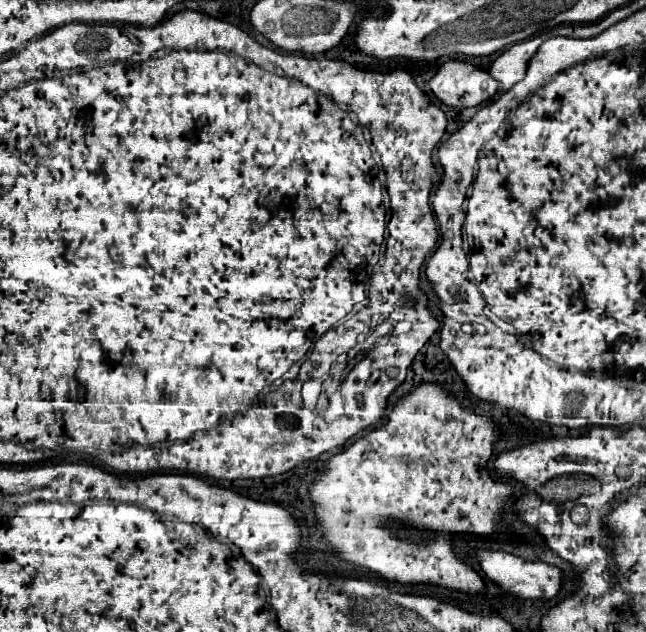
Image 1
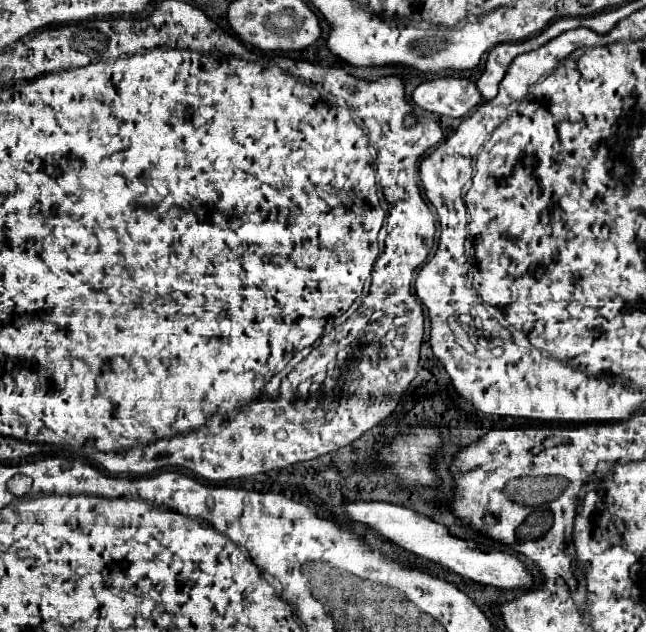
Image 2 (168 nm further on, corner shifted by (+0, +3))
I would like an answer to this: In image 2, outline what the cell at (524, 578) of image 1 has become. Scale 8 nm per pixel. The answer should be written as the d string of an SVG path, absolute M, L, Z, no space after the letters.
M353 499L353 501L343 501L343 507L347 511L347 515L353 521L365 523L373 529L377 529L383 537L391 539L393 543L397 543L399 547L429 559L433 563L439 563L451 571L455 571L461 577L473 579L477 583L483 585L493 585L499 589L529 589L533 585L533 579L529 575L529 571L521 565L521 561L505 551L495 551L495 549L487 549L479 543L473 541L463 541L457 537L451 537L447 533L447 527L441 523L431 521L429 517L407 509L403 505L395 505L395 503L387 503L387 501L363 501L363 499Z

